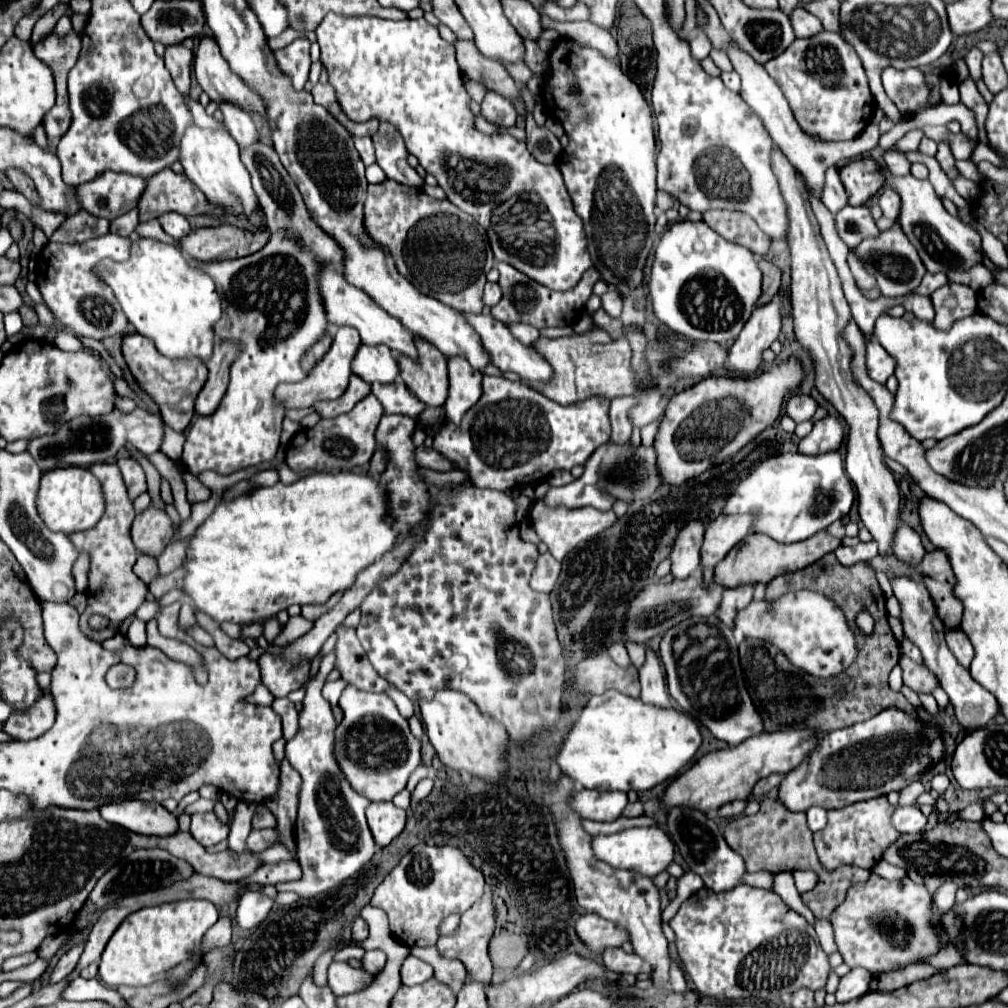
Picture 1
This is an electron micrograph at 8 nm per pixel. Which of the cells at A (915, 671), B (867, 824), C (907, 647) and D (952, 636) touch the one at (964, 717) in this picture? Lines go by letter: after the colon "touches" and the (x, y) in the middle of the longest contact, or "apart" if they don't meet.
A: touches (932, 672)
B: apart
C: touches (917, 647)
D: touches (953, 653)

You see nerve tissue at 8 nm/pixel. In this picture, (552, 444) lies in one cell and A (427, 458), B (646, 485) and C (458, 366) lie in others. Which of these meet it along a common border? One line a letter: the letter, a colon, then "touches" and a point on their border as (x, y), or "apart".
A: touches (445, 456)
B: touches (595, 449)
C: touches (471, 408)

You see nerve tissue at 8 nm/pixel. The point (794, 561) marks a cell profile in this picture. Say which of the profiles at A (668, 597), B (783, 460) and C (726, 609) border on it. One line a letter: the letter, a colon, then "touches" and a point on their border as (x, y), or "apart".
A: touches (719, 583)
B: touches (785, 542)
C: touches (740, 584)

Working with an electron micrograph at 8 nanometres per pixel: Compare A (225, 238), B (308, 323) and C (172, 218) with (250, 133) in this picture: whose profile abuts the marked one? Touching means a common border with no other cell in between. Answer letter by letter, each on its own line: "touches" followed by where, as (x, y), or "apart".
A: apart
B: touches (251, 146)
C: apart

